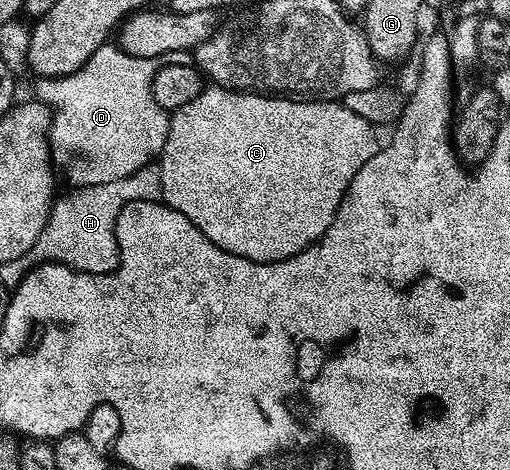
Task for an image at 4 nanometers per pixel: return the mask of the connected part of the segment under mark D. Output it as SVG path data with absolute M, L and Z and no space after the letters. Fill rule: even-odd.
M121 49L107 50L93 53L81 73L60 79L40 78L35 87L34 98L47 104L53 112L49 132L52 164L62 178L64 175L71 182L72 188L105 185L105 181L121 181L121 177L137 173L137 169L158 160L169 133L171 115L153 101L151 88L153 77L161 65L160 60L135 57Z

